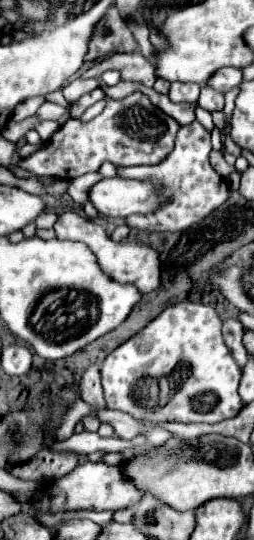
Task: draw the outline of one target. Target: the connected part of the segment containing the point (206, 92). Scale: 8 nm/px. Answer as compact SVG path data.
M203 86L197 104L199 104L203 110L207 110L207 112L215 112L215 110L223 110L225 100L223 100L223 94L221 94L221 92L211 92L211 88Z

